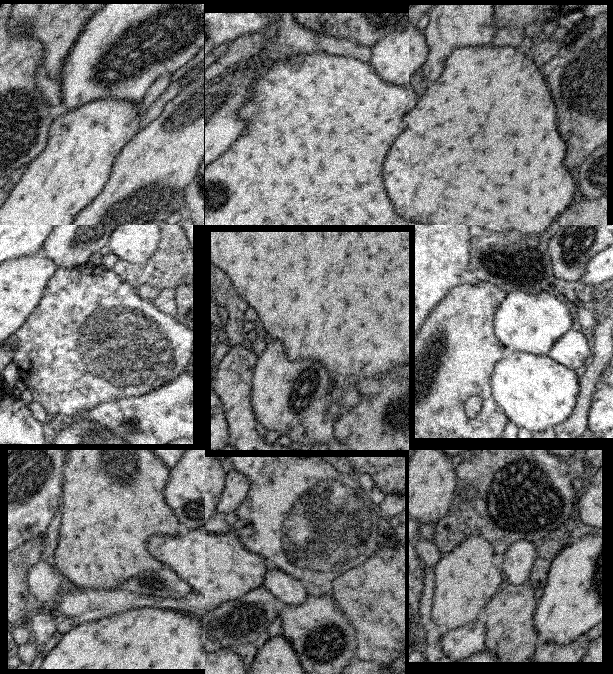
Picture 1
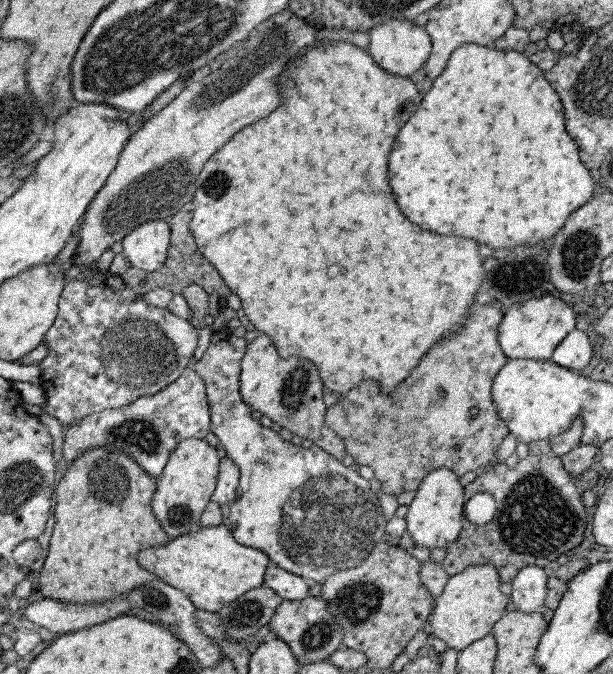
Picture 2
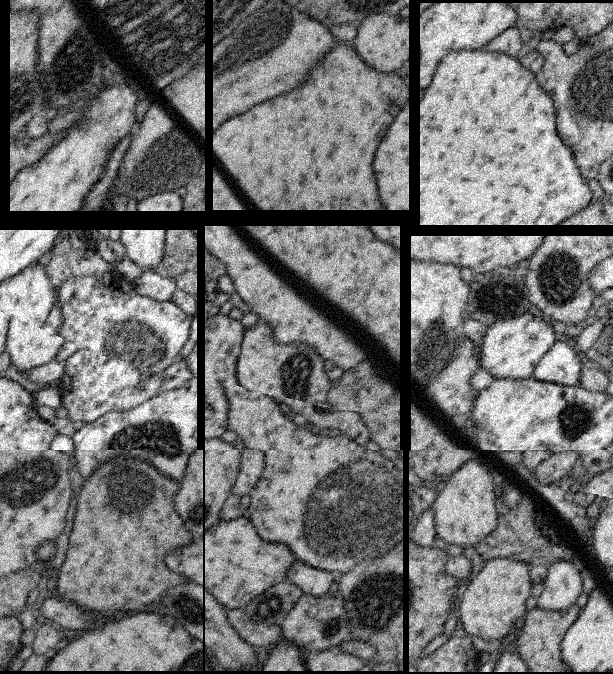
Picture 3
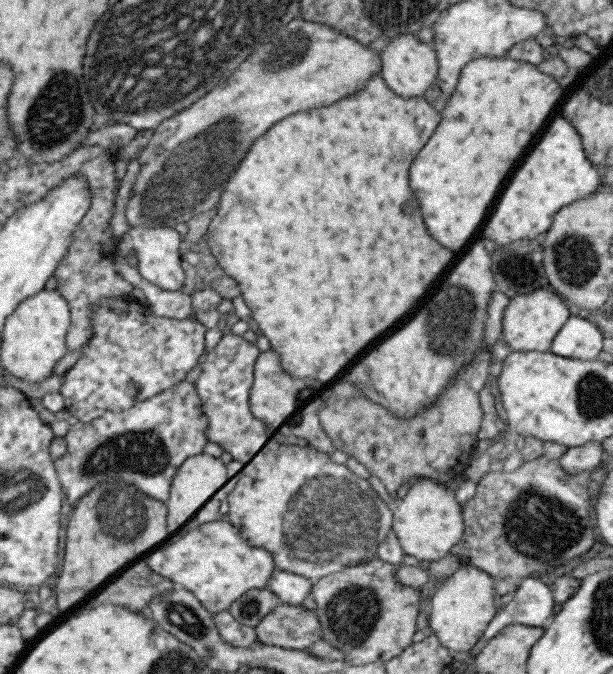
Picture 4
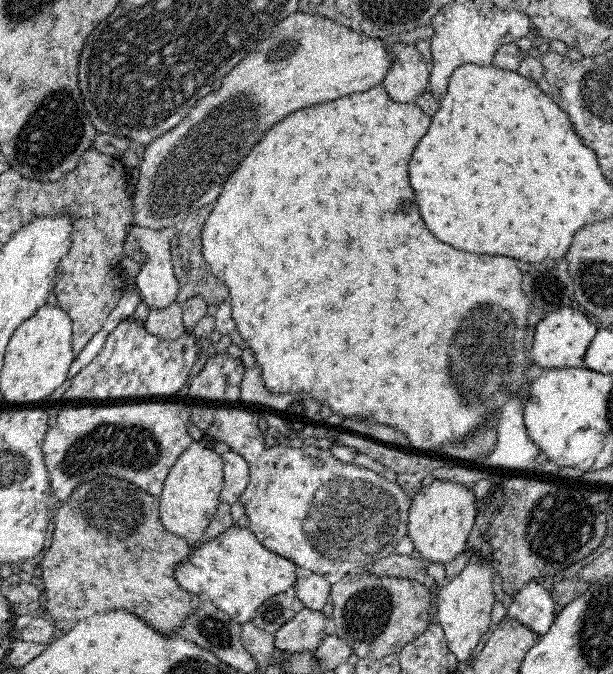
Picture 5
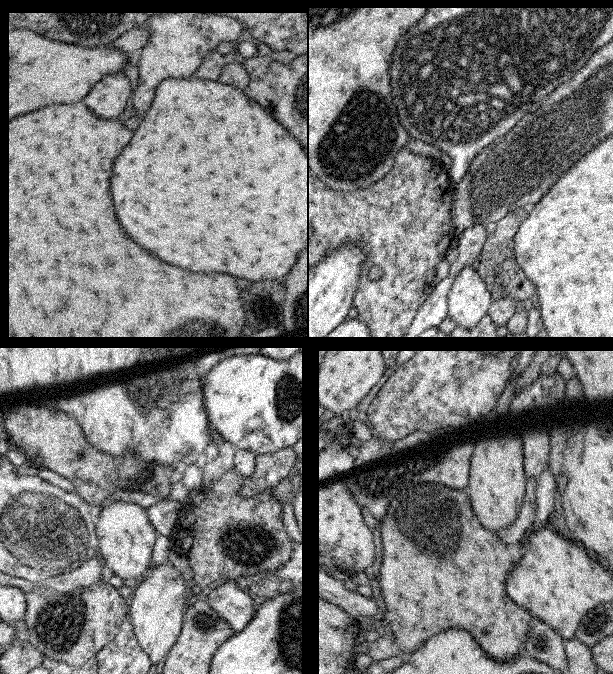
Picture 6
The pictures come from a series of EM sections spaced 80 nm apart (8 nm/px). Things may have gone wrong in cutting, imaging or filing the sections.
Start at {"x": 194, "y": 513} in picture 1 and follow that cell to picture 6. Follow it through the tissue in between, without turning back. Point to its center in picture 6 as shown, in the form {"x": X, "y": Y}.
{"x": 497, "y": 475}

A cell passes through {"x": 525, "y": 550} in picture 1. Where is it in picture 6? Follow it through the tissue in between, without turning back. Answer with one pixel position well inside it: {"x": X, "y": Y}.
{"x": 235, "y": 607}

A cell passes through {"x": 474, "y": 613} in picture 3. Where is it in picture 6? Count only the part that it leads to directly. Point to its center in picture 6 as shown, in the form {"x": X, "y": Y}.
{"x": 156, "y": 608}

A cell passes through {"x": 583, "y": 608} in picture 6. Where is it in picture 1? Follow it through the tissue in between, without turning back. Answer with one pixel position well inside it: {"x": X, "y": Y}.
{"x": 205, "y": 571}

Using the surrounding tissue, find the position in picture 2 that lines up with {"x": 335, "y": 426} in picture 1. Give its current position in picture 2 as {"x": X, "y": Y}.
{"x": 325, "y": 418}

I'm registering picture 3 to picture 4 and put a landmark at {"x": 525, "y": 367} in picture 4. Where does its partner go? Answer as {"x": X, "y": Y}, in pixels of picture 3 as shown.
{"x": 510, "y": 394}

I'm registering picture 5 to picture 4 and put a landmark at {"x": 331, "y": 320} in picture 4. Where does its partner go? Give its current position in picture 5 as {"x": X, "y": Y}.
{"x": 318, "y": 322}

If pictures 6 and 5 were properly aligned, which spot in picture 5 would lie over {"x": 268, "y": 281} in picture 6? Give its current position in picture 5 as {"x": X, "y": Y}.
{"x": 557, "y": 262}

